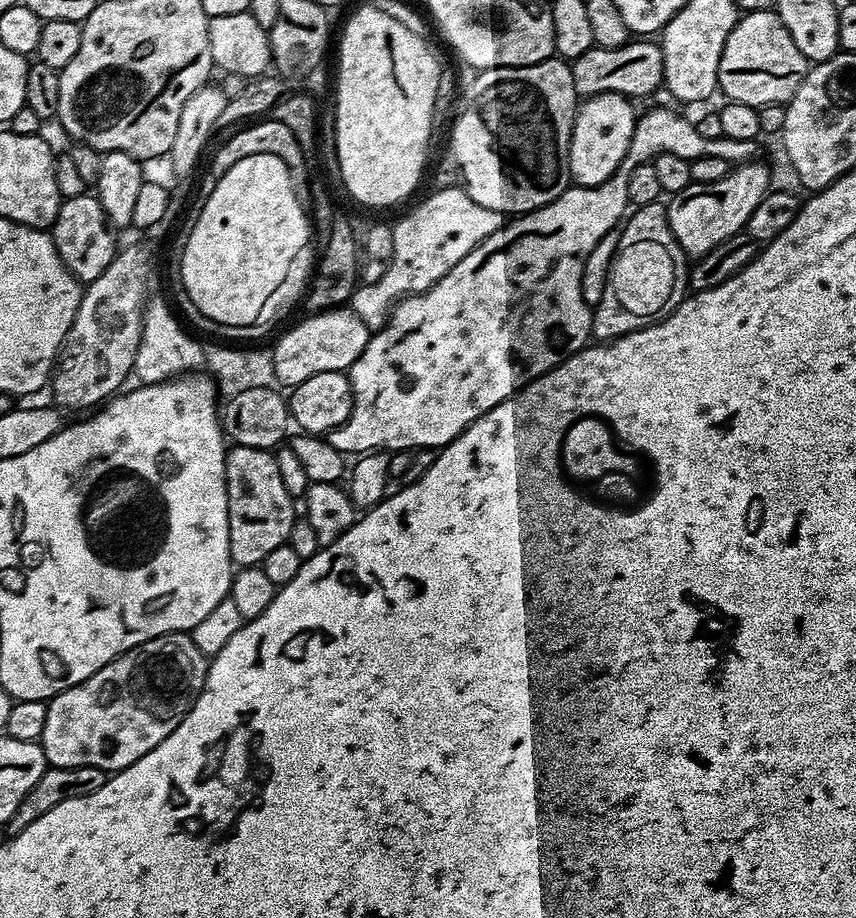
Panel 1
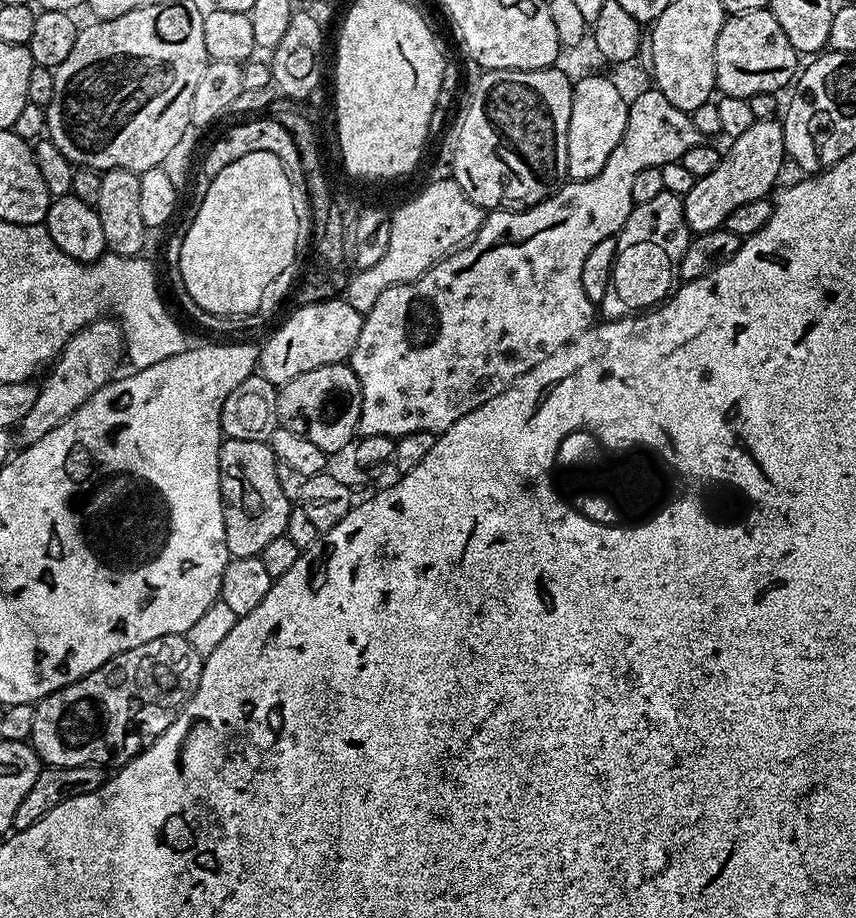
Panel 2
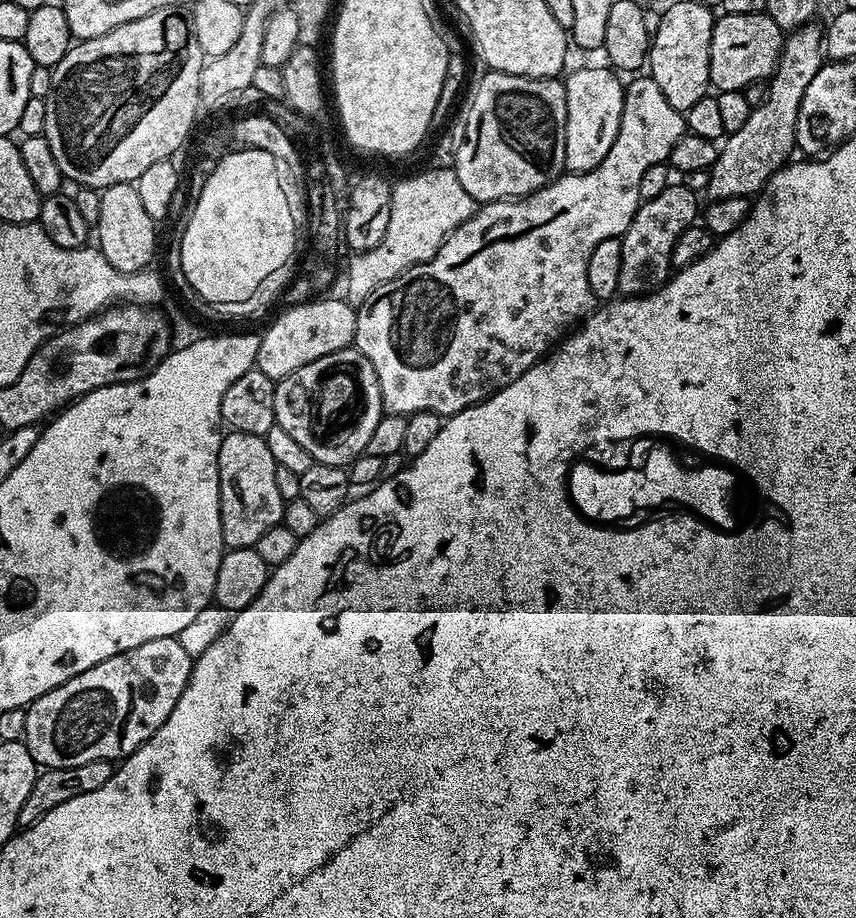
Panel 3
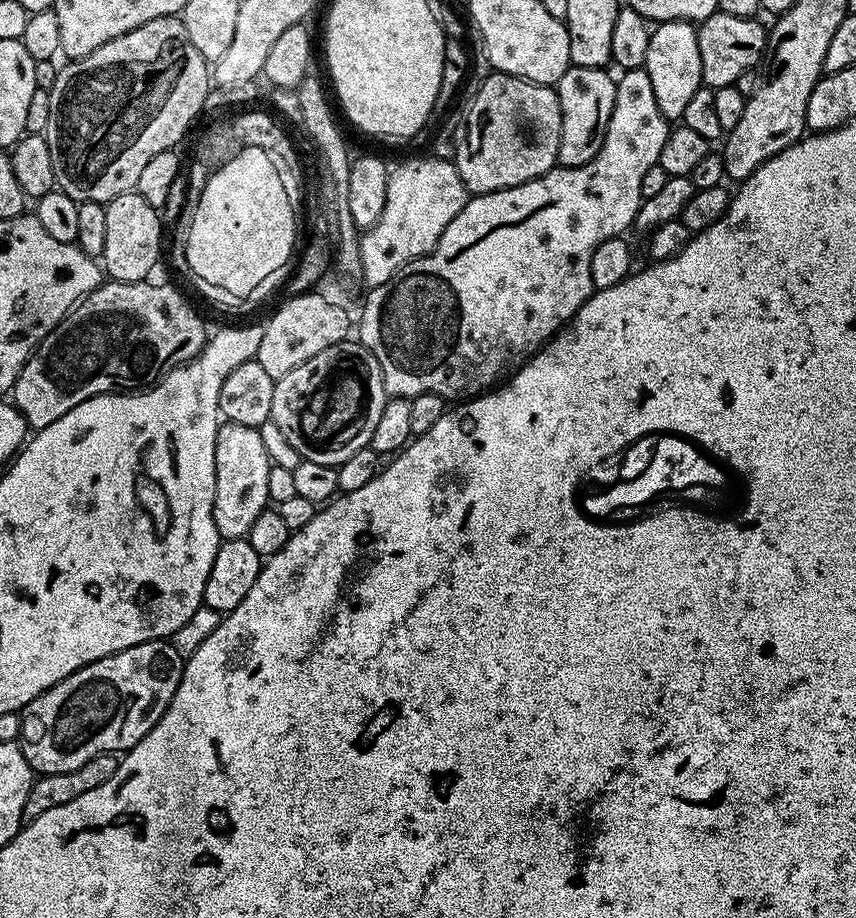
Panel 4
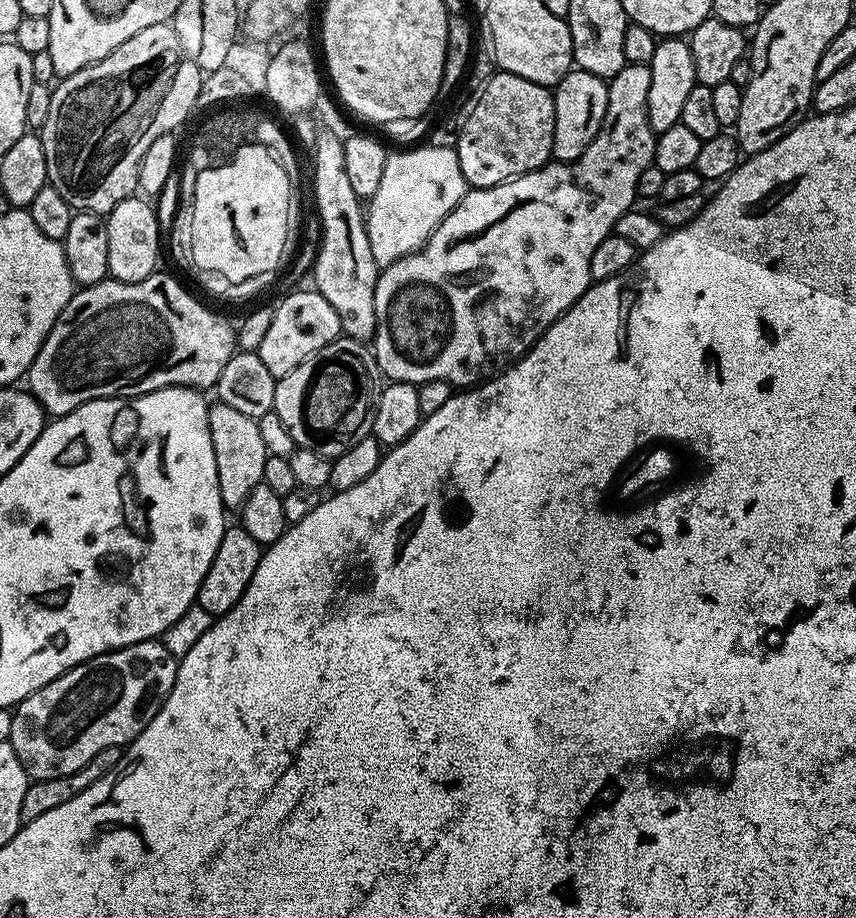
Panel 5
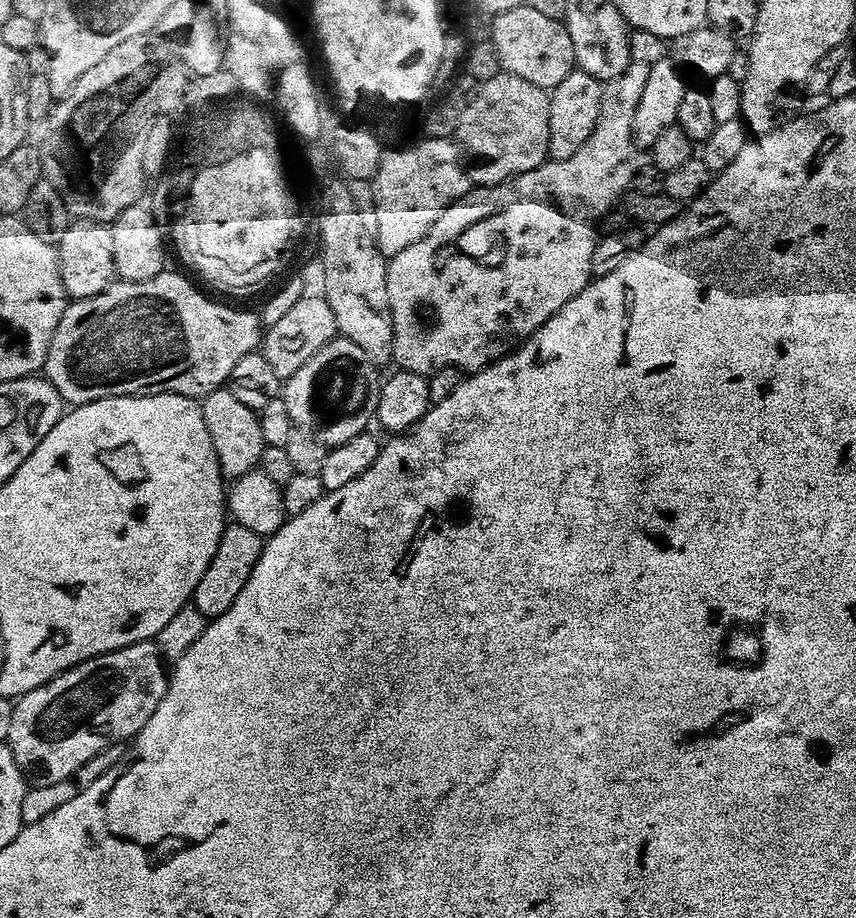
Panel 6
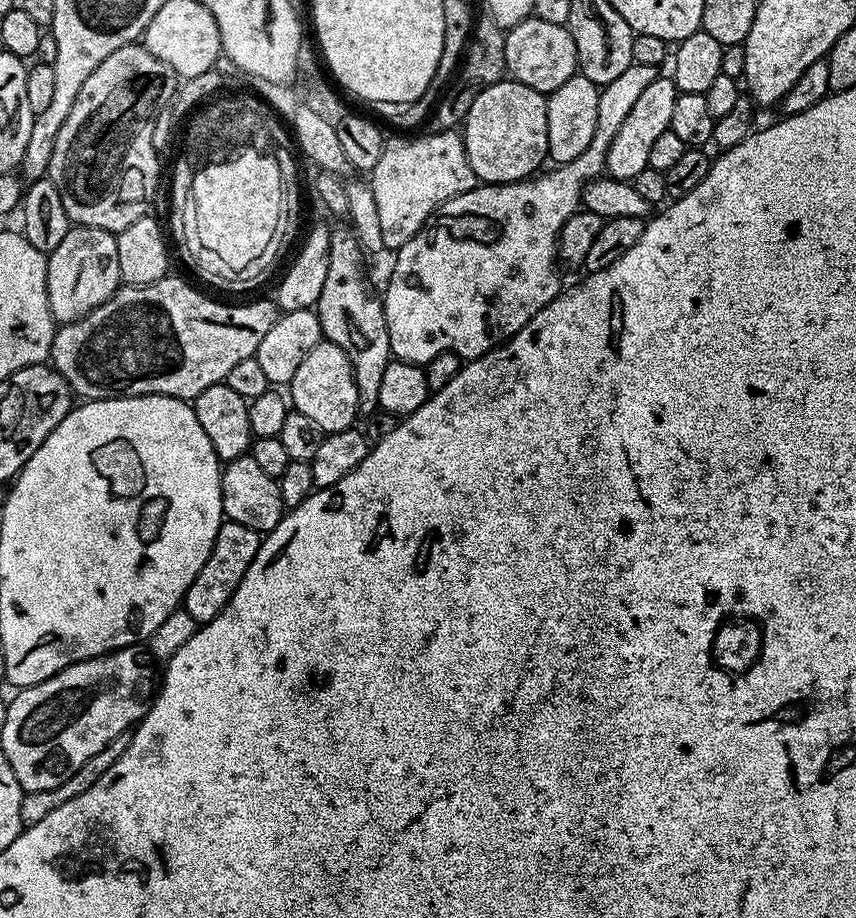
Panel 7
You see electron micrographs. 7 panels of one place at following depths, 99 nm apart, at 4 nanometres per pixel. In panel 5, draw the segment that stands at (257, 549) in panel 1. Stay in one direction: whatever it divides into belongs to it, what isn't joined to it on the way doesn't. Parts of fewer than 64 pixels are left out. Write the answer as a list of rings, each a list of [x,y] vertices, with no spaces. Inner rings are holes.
[[[216,402],[209,407],[210,442],[214,442],[214,462],[218,466],[218,486],[225,509],[238,510],[250,498],[264,478],[264,467],[269,454],[262,442],[262,430],[257,417],[247,416],[234,406]]]

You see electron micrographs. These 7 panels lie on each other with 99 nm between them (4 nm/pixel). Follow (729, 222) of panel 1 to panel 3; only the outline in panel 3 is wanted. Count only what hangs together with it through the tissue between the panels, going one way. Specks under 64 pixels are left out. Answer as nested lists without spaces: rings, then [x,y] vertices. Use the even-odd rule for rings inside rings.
[[[804,24],[785,35],[784,49],[780,51],[775,72],[767,81],[764,101],[753,107],[742,130],[731,133],[719,145],[716,161],[708,177],[706,196],[709,201],[735,196],[755,197],[764,183],[771,180],[779,168],[789,163],[788,155],[796,148],[796,123],[798,106],[802,106],[802,94],[806,94],[806,86],[810,86],[814,74],[818,74],[820,65],[826,60],[824,33],[818,24]]]

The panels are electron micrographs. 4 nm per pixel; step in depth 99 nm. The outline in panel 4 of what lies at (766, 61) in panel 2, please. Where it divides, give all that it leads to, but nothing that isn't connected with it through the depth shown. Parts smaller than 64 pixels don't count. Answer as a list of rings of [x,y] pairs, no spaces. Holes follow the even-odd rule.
[[[719,10],[710,14],[710,18],[699,21],[696,30],[698,50],[702,58],[704,84],[707,87],[713,90],[733,87],[739,74],[757,67],[765,59],[769,29],[763,28],[758,21],[756,18],[734,18],[734,14]]]

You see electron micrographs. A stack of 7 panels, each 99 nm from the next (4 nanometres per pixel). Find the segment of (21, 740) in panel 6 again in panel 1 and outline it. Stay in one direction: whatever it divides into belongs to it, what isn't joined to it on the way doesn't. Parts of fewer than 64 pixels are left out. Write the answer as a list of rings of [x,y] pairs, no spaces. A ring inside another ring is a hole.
[[[168,632],[158,638],[150,638],[118,658],[114,658],[102,670],[90,674],[73,688],[62,690],[47,701],[46,730],[42,730],[39,743],[44,757],[54,768],[70,766],[94,766],[105,774],[115,774],[128,768],[138,758],[150,754],[182,722],[192,708],[208,677],[209,661],[194,646],[188,632]]]

